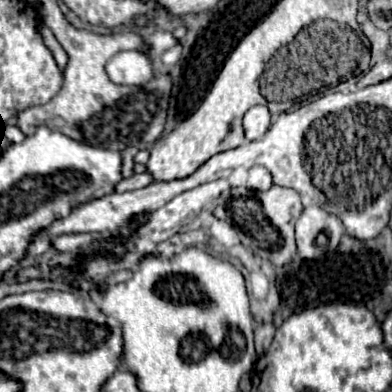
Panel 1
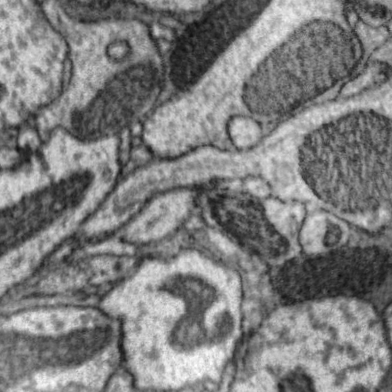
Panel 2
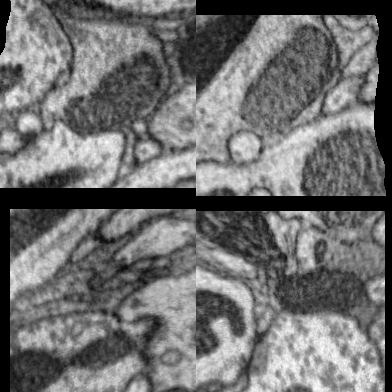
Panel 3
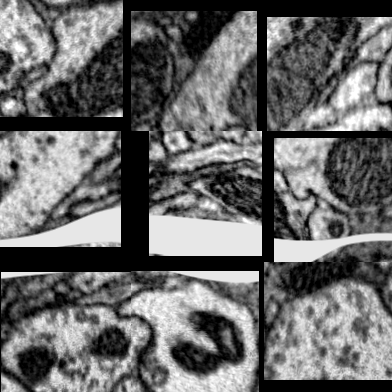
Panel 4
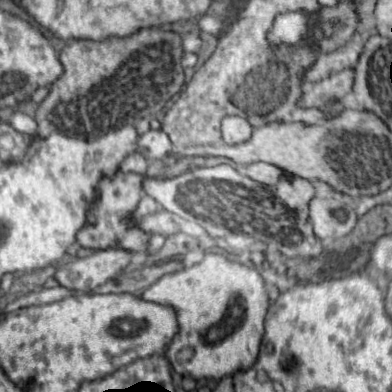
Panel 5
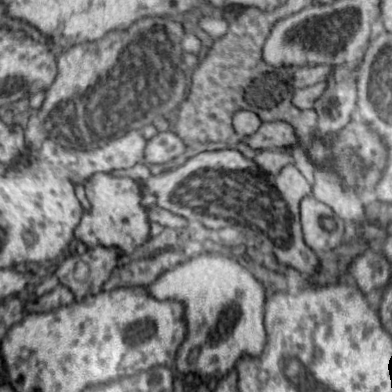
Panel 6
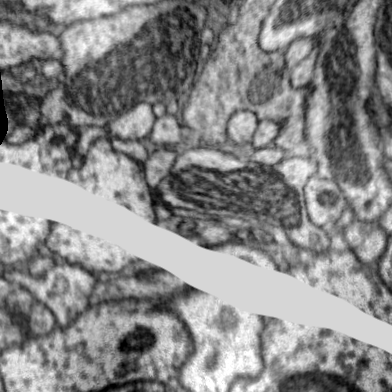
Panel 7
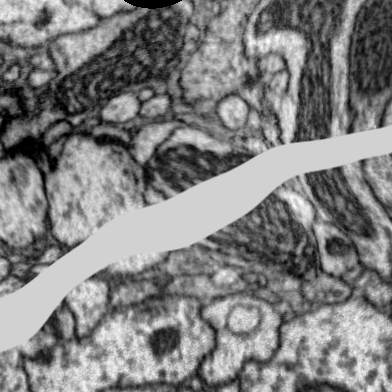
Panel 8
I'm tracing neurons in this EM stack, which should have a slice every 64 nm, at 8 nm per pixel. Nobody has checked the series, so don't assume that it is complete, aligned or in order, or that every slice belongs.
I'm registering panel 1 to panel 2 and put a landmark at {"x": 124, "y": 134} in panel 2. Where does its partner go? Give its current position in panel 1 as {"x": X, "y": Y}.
{"x": 132, "y": 155}

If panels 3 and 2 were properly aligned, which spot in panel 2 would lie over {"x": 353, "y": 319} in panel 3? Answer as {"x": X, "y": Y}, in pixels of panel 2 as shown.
{"x": 369, "y": 295}

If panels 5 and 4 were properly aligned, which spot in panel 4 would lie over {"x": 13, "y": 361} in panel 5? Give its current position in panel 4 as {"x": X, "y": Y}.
{"x": 36, "y": 375}

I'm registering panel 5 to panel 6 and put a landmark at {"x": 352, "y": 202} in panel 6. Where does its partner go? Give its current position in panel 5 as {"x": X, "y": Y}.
{"x": 362, "y": 193}

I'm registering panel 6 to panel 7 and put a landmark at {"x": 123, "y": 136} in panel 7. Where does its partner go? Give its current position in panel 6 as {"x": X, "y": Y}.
{"x": 119, "y": 159}

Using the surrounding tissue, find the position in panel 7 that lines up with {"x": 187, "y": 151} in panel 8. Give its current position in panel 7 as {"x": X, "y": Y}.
{"x": 197, "y": 170}

